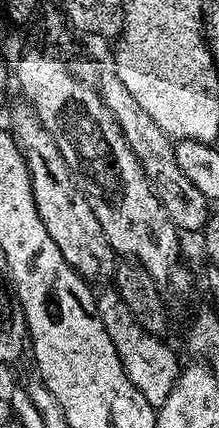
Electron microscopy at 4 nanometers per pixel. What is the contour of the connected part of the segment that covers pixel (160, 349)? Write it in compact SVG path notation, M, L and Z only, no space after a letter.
M105 287L102 293L96 294L99 319L103 319L103 327L107 327L107 335L111 344L115 346L115 355L119 355L119 363L123 363L123 371L131 383L135 383L138 391L154 407L159 407L173 394L183 368L182 362L177 362L177 357L161 342L162 338L155 333L143 331L139 327L135 315L127 311L123 299L117 294L116 288Z

